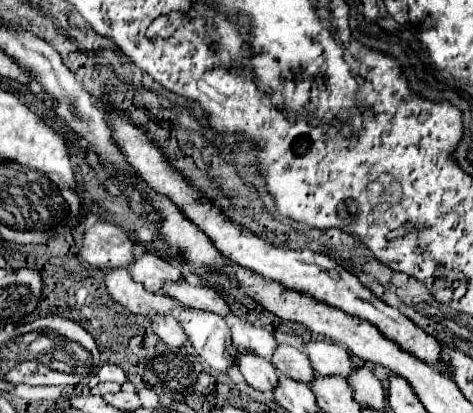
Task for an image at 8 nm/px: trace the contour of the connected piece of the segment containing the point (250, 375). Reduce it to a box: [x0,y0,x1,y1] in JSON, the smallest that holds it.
[237,353,275,391]

